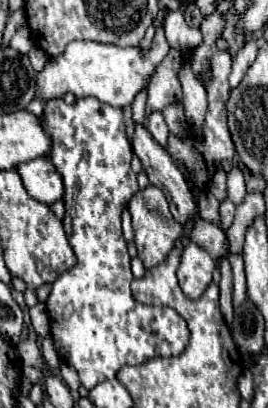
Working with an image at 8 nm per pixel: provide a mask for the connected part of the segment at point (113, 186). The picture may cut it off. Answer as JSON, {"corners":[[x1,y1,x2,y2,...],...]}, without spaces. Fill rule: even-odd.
{"corners":[[86,97,86,99,78,99,74,105,66,105,64,99,52,99,46,103,44,107,44,115,40,117,42,119,42,125,44,125,44,131,50,135,50,141,52,141,52,147,50,151,44,155,46,159,50,159,50,163,54,165,54,169,62,175,62,181,64,183,74,183,74,189,70,193,64,195,64,205,66,205,66,215,62,219,64,223,64,229,66,229,66,235,68,235,68,243,70,247,74,249,76,257,78,257,78,263,76,267,72,267,70,271,64,271,54,283,52,283,52,291,50,291,50,297,46,299,46,307,48,307,48,315,50,315,50,331,54,335,54,345,56,345,56,351,60,355,60,359,68,365,72,365,78,375,80,375,80,383,86,387,86,389,92,389,94,385,98,385,100,381,106,381,106,379,114,379,118,369,122,365,140,365,140,363,146,363,148,359,154,359,154,357,174,357,174,355,180,355,184,349,186,349,186,343,190,339,190,331,188,331,188,325,186,321,170,307,166,309,160,309,160,307,150,307,150,305,142,305,138,303,134,297,132,297,132,291,130,291,130,281,132,281,132,271,130,271,130,255,128,255,128,249,126,249,126,241,122,237,122,223,120,223,120,215,124,211,124,207,128,205,128,201,132,199,132,195,138,191,138,181,136,181,136,173,130,169,130,161,132,161,132,145,126,137,126,127,124,127,124,115,122,115,122,109,116,109,112,105,106,105,94,97]]}

